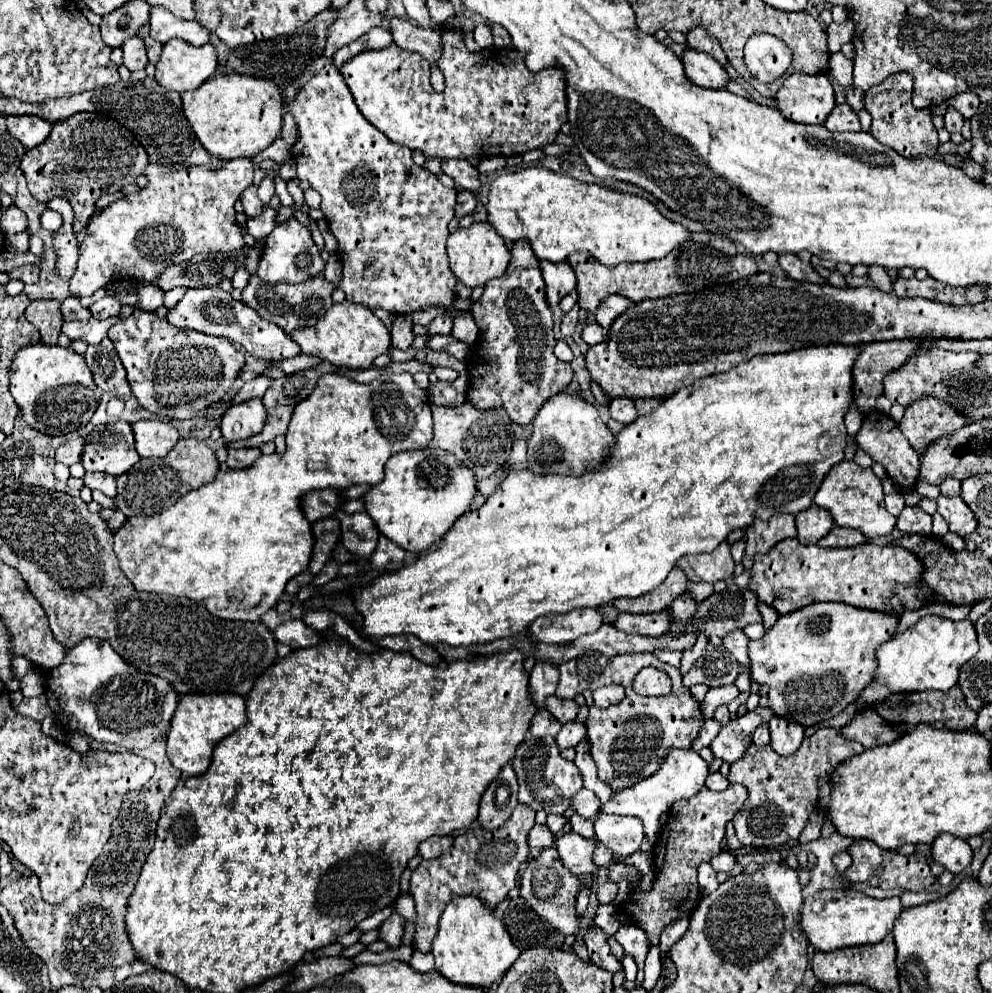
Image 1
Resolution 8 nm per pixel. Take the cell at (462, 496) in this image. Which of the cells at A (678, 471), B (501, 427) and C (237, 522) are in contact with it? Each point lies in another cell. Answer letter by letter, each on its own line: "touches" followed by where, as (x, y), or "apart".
A: touches (442, 538)
B: touches (456, 460)
C: touches (390, 456)

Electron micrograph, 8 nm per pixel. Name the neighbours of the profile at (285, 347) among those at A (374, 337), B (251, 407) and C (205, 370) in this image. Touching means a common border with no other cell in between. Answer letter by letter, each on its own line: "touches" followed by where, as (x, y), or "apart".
A: touches (294, 342)
B: apart
C: touches (197, 330)

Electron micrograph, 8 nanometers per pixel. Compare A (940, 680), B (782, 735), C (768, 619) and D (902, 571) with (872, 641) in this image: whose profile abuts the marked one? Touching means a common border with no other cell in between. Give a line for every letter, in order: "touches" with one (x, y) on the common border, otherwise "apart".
A: touches (875, 667)
B: touches (789, 721)
C: touches (774, 624)
D: touches (844, 603)

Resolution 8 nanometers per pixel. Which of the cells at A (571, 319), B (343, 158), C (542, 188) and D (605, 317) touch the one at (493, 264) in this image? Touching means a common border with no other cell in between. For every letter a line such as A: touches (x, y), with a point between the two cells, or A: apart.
A: apart
B: touches (448, 258)
C: touches (495, 231)
D: apart

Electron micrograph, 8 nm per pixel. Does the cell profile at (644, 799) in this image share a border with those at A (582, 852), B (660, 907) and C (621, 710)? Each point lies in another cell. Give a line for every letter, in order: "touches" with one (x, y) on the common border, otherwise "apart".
A: apart
B: touches (684, 798)
C: touches (656, 770)

